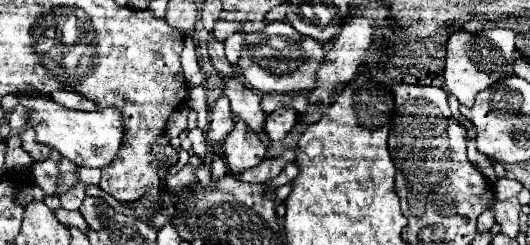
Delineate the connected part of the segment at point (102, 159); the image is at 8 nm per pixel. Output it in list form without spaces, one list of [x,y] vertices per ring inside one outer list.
[[[40,94],[22,96],[20,102],[32,112],[30,124],[36,130],[36,142],[56,148],[68,160],[88,168],[106,168],[118,156],[122,148],[122,136],[124,136],[124,120],[118,108],[110,106],[110,108],[94,110],[94,112],[68,110]]]

